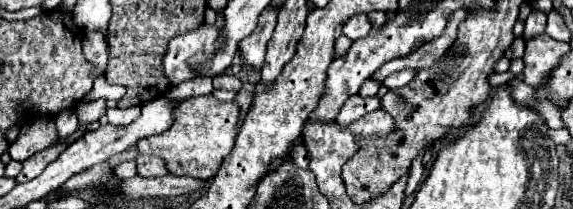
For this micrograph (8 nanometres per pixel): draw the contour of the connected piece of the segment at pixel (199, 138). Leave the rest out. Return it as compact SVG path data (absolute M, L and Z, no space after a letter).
M212 95L192 97L182 101L174 111L174 123L162 135L146 137L138 141L136 149L140 155L158 155L166 161L166 169L172 175L188 175L196 179L210 179L220 169L220 163L234 147L236 137L236 121L238 121L238 105L228 101L222 103Z

